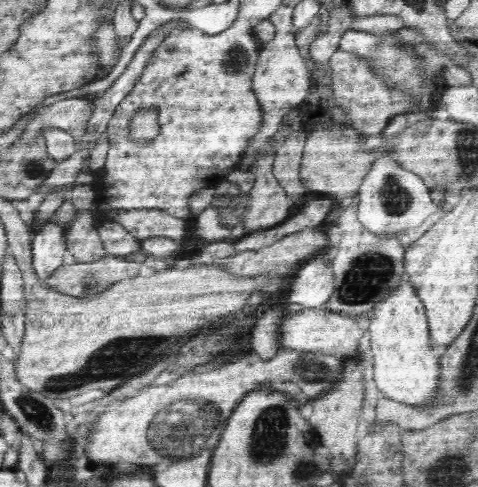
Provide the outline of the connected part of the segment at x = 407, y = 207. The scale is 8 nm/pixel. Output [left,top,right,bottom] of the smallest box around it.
[359,152,437,236]

